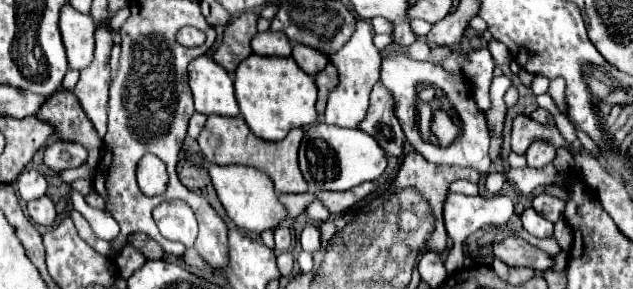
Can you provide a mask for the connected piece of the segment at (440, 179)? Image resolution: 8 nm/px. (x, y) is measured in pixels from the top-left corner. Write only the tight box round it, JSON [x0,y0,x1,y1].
[392,150,480,254]

